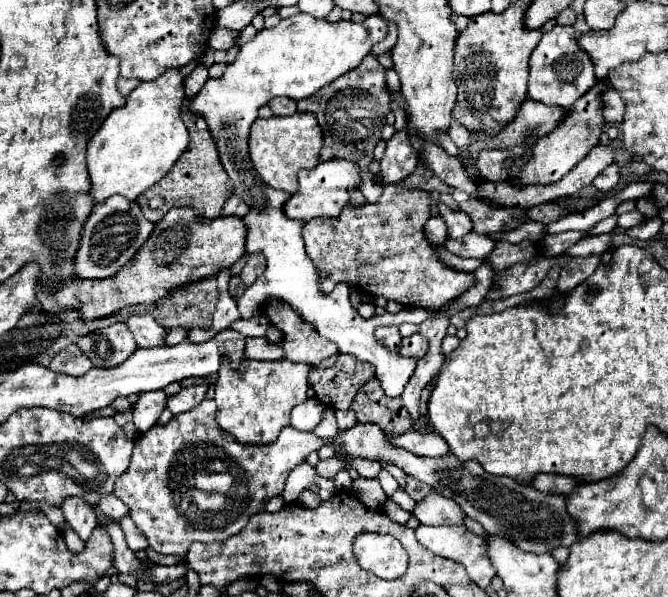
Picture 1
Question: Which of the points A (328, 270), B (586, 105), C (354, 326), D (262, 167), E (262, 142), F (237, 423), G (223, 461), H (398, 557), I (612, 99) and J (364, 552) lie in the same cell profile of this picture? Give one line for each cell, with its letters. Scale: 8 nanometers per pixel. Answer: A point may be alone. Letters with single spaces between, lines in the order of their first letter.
A
B
C
D E
F
G
H J
I

